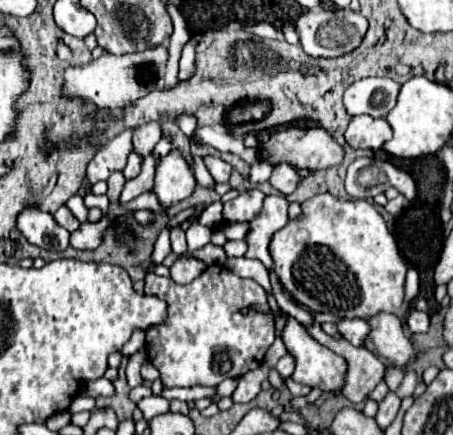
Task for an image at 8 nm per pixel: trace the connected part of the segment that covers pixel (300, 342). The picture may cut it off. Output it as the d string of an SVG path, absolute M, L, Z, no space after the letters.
M290 318L290 322L286 324L286 328L282 332L282 340L284 340L288 352L294 354L294 358L296 358L296 368L294 368L294 374L292 374L292 378L296 382L306 384L310 388L320 388L322 392L340 394L344 380L346 380L346 374L348 374L348 364L342 356L334 354L330 348L326 348L326 346L318 344L314 338L310 338L308 332L302 328L302 324L296 322L294 318Z

